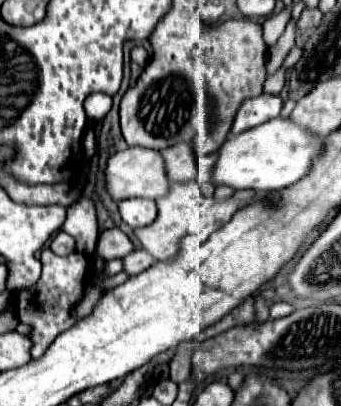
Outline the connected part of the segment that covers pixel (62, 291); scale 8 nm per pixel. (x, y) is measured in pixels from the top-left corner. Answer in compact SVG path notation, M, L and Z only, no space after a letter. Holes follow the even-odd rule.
M48 248L41 252L42 275L35 286L28 290L18 292L18 316L20 322L30 324L32 330L32 348L30 354L32 358L40 358L44 350L54 342L58 334L68 330L74 322L76 316L72 316L72 306L78 304L84 296L84 278L90 270L88 256L80 252L72 252L68 256L56 256ZM46 278L46 280L44 280ZM36 296L36 300L34 300Z

